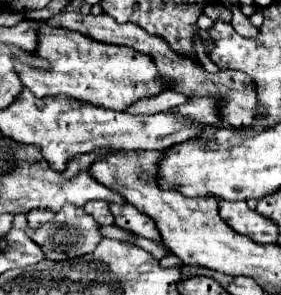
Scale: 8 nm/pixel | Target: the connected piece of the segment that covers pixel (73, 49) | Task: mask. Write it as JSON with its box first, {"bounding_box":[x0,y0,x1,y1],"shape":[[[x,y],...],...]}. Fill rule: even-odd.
{"bounding_box":[20,26,166,110],"shape":[[[42,26],[34,56],[48,60],[52,66],[52,70],[36,70],[24,66],[20,72],[24,86],[32,90],[38,98],[62,94],[80,104],[104,106],[110,110],[126,110],[134,102],[142,98],[154,98],[162,90],[166,90],[166,84],[162,82],[152,56],[140,54],[128,46],[102,44],[72,30]]]}

